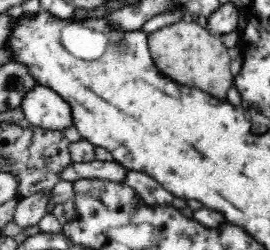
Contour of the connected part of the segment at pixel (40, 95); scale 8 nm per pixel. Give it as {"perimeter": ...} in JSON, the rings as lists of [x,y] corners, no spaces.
{"perimeter":[[[36,84],[25,93],[20,107],[26,120],[37,129],[64,131],[74,125],[70,105],[50,87]]]}

